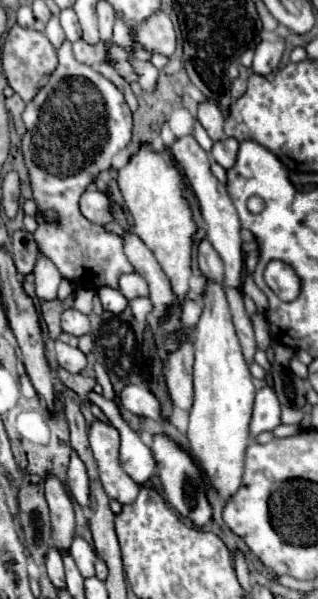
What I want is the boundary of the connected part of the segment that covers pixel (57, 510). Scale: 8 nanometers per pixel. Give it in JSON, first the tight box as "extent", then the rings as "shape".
{"extent":[44,474,74,550],"shape":[[[46,474],[46,480],[44,480],[44,494],[50,506],[54,544],[58,550],[70,548],[70,540],[74,538],[72,498],[68,496],[66,486],[56,476],[50,476],[50,474]]]}

